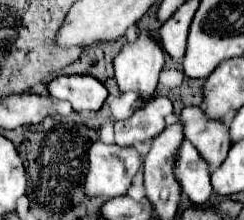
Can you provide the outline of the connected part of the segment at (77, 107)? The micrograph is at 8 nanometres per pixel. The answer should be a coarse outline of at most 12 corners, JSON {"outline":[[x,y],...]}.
{"outline":[[92,75],[48,83],[54,99],[74,111],[98,111],[108,97]]}

